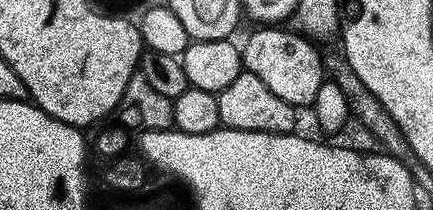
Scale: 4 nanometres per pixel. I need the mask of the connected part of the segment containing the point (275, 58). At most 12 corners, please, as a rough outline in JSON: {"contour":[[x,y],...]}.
{"contour":[[263,25],[241,43],[244,72],[296,109],[325,80],[312,40]]}

